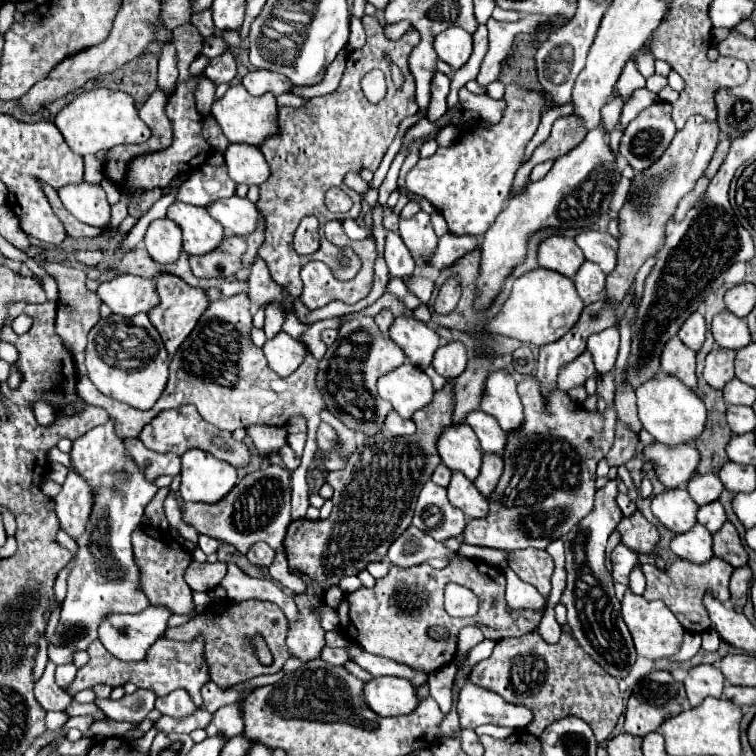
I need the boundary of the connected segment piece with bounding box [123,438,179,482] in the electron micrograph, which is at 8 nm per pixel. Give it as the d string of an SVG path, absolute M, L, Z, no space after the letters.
M127 438L123 440L123 444L131 460L137 462L137 468L145 474L149 482L155 482L163 474L169 474L169 476L179 474L179 456L173 456L173 452L159 454L159 452L147 450L137 438Z

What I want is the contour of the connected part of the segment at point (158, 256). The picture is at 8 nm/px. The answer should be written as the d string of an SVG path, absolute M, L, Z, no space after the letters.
M169 218L153 220L145 234L145 248L161 264L175 262L181 252L181 228Z

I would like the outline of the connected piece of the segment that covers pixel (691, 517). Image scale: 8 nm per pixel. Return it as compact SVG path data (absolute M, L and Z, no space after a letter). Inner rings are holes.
M673 488L673 492L663 490L651 498L651 512L675 534L687 532L697 522L697 508L699 506L693 502L685 488Z

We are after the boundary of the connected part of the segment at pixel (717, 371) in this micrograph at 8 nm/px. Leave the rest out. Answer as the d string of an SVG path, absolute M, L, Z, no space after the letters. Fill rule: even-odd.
M713 348L705 358L705 368L703 368L705 382L709 386L721 390L735 376L733 374L733 360L735 360L735 350Z

